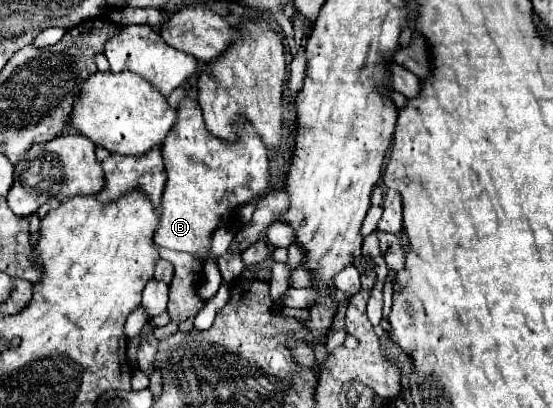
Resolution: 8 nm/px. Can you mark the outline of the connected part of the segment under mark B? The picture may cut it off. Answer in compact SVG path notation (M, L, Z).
M191 97L181 99L177 107L177 127L169 131L161 145L167 183L161 197L161 215L155 231L155 243L173 251L199 253L209 247L209 235L233 219L237 205L261 199L269 185L269 161L265 143L245 127L241 143L221 143L209 135L199 103Z

